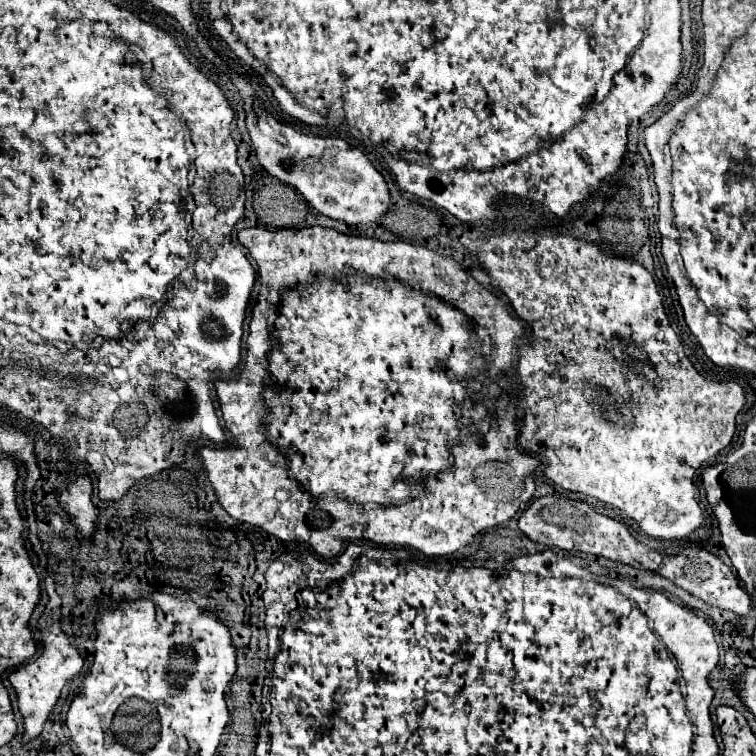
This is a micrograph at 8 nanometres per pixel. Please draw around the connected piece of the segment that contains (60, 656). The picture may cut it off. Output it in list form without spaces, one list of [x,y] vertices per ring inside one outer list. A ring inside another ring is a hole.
[[[53,620],[53,622],[51,622],[51,628],[45,626],[45,632],[43,632],[45,642],[43,642],[41,656],[35,656],[33,660],[17,666],[9,674],[9,682],[11,682],[11,686],[17,692],[19,712],[23,716],[23,720],[25,720],[25,734],[23,734],[23,742],[25,744],[29,744],[31,740],[35,740],[41,734],[41,730],[43,730],[43,726],[45,726],[45,722],[47,722],[53,706],[59,700],[59,694],[61,694],[63,684],[69,678],[73,678],[75,674],[79,674],[81,668],[84,666],[84,657],[79,653],[77,648],[71,646],[65,640],[61,628],[57,626],[57,620]],[[55,626],[57,626],[57,630],[55,630]]]

